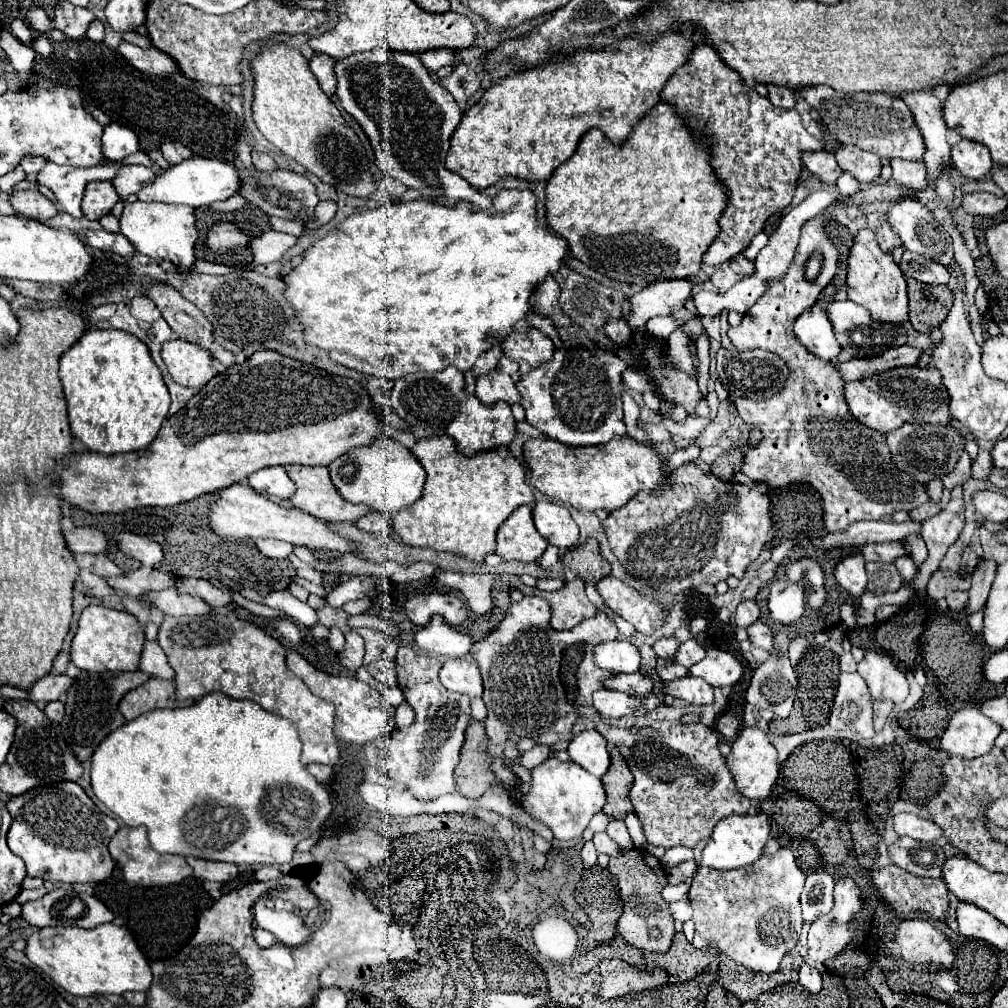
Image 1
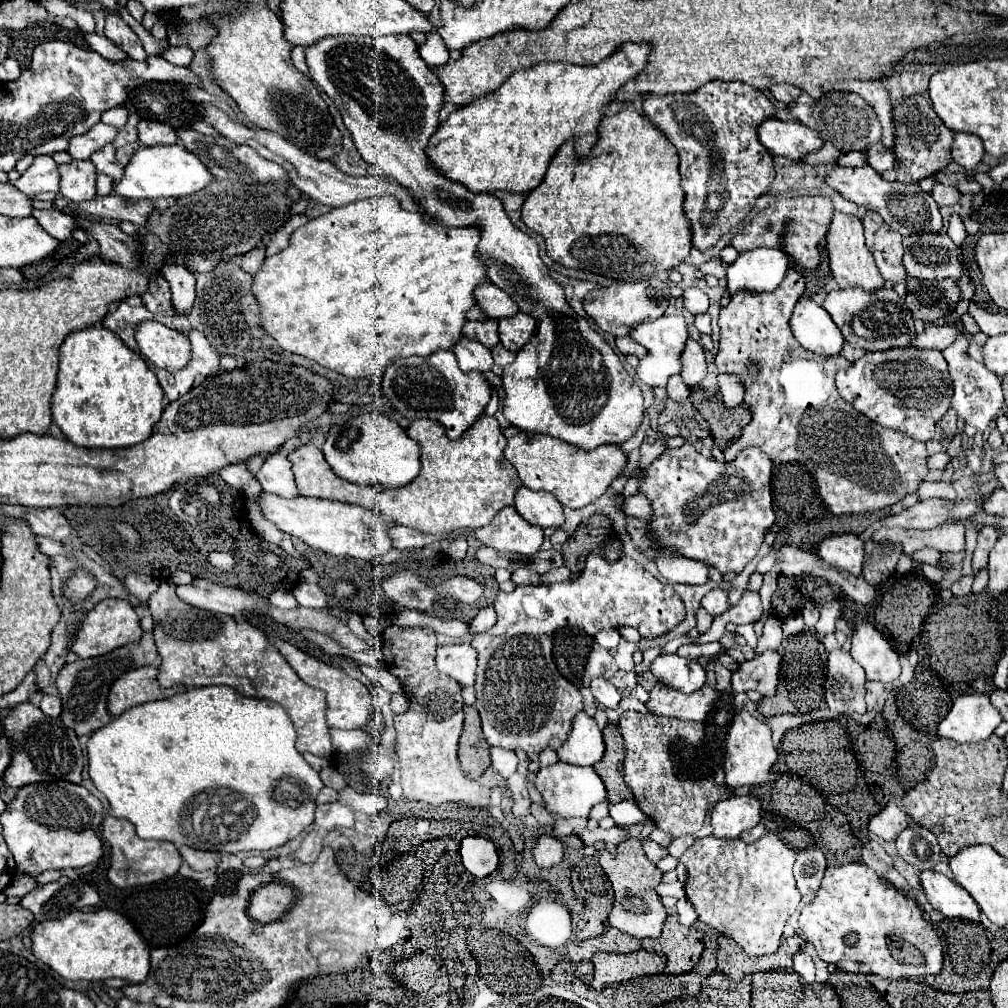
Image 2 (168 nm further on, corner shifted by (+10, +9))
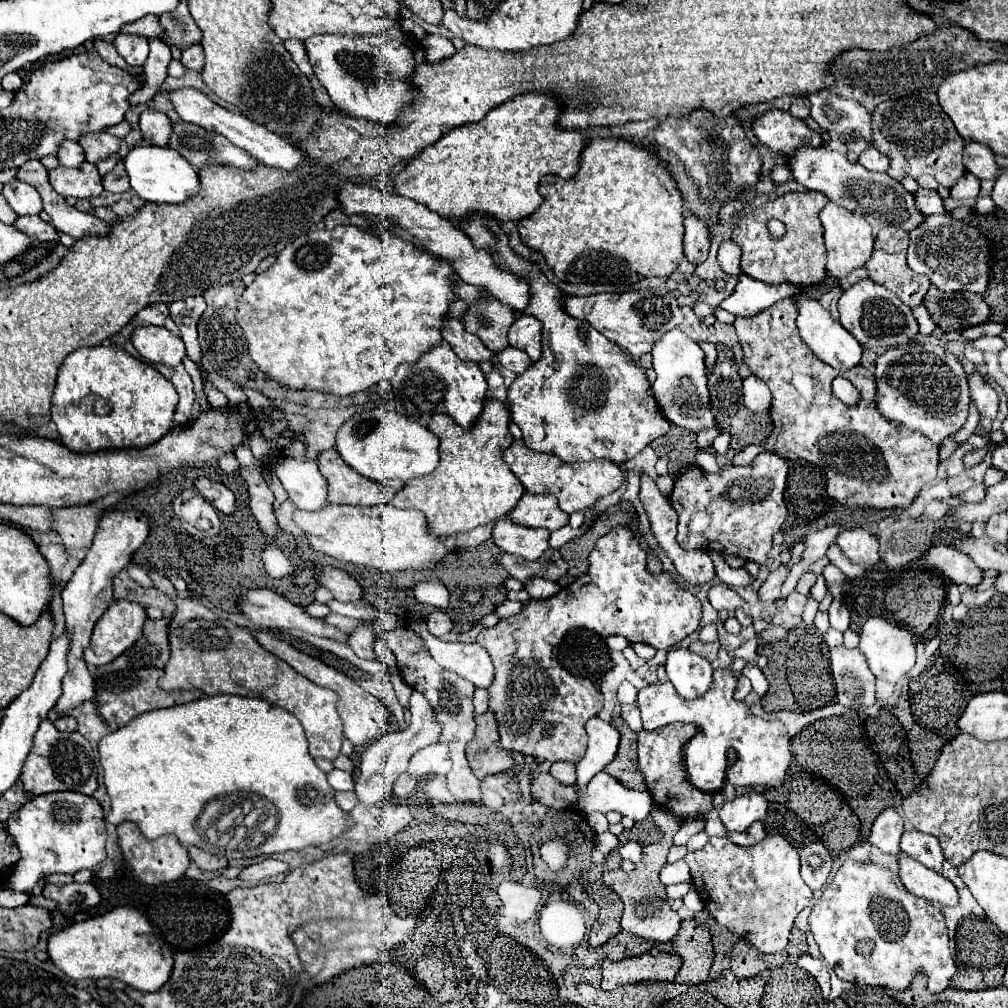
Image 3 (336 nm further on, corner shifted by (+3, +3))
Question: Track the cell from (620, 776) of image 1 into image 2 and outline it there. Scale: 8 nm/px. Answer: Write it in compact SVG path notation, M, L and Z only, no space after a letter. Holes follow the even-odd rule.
M608 723L602 733L604 733L606 751L604 751L604 757L598 763L594 763L594 769L604 781L608 791L608 803L612 805L624 799L632 799L632 793L624 785L624 773L622 773L624 741L622 741L622 735L618 733L616 723Z

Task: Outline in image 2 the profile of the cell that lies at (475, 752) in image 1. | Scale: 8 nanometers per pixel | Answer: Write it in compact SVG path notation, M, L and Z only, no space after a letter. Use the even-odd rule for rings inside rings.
M464 707L464 731L460 735L458 761L470 779L478 779L485 768L490 767L490 745L482 735L480 717L474 707Z

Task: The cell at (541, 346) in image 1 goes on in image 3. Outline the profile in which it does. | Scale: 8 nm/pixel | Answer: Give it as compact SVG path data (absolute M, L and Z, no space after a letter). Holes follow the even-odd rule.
M519 315L509 329L509 345L525 351L531 361L541 359L541 321L531 315Z

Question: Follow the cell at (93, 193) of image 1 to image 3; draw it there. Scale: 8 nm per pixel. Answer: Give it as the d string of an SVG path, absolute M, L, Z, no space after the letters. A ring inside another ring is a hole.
M81 163L79 167L57 167L49 171L49 183L63 197L91 199L101 195L101 175L93 163Z

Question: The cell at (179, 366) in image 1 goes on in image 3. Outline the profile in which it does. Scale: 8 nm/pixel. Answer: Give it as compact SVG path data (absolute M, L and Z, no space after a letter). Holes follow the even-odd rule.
M135 327L131 343L139 351L139 355L149 363L163 363L167 367L175 367L185 357L183 341L165 327Z

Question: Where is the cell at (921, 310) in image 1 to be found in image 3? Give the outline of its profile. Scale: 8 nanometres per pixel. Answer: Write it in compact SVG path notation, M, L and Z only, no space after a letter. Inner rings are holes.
M933 285L929 287L923 305L931 311L931 317L943 331L961 331L975 327L989 321L991 315L991 309L985 303L983 295L969 291L943 293Z

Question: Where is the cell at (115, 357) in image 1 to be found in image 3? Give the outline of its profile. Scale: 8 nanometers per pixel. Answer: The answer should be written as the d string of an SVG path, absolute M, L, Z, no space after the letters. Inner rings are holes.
M115 345L81 347L67 355L59 369L55 393L51 401L51 419L57 425L61 443L75 453L89 453L101 449L149 447L171 431L173 413L177 407L177 391L171 383L149 363L143 363Z

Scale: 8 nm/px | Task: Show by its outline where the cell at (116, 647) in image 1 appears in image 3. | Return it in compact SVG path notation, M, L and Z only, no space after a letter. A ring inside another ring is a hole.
M113 601L93 629L85 661L95 667L111 663L141 637L145 621L147 613L139 603Z

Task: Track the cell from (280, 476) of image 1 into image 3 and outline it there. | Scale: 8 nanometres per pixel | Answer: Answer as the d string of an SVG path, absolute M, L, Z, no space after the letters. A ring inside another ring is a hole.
M283 459L275 473L299 509L317 511L327 505L327 483L315 461Z

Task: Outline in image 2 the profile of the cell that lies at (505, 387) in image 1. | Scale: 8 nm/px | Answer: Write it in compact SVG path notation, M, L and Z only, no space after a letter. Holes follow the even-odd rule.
M462 337L454 347L454 355L458 357L460 369L464 373L470 373L470 371L484 373L484 371L490 371L494 367L494 359L490 355L490 349L486 349L484 345L480 345L474 339Z

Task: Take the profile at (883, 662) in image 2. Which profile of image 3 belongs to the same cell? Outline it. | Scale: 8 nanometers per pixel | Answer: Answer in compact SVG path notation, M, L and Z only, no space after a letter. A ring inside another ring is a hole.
M869 617L861 629L861 643L859 649L865 653L869 669L875 673L877 679L885 679L897 683L903 679L915 665L915 637L909 629L883 619L883 617Z

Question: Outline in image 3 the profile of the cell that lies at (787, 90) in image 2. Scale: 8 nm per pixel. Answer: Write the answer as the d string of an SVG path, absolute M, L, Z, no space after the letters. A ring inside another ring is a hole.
M797 97L793 103L791 103L791 109L789 113L793 117L799 117L799 119L807 119L809 117L809 109L811 109L811 103L807 97Z

